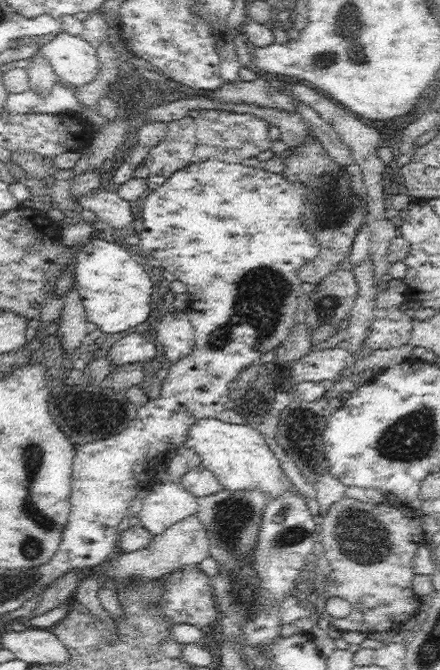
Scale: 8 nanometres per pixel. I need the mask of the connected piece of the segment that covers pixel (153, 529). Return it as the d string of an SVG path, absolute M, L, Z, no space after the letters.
M171 480L159 481L149 488L137 513L140 524L153 535L164 532L172 524L198 512L197 496L182 484Z

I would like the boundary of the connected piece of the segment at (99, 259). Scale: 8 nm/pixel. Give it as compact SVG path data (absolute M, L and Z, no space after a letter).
M90 239L85 245L78 247L77 255L74 257L75 286L82 297L84 311L88 316L88 321L98 325L99 329L108 334L114 332L124 332L132 327L136 327L145 322L150 315L150 294L154 289L154 283L148 270L144 268L142 262L136 260L138 256L130 256L130 248L110 244L106 240Z

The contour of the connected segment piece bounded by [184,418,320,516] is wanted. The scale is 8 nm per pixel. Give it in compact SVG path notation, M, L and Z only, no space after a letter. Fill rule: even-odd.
M213 418L197 420L188 429L185 442L191 446L196 455L202 458L202 464L210 469L224 489L228 491L243 491L260 489L268 495L269 500L279 497L282 493L294 491L300 495L313 516L319 515L319 503L316 499L303 495L286 476L280 462L272 453L270 446L254 425L230 424Z

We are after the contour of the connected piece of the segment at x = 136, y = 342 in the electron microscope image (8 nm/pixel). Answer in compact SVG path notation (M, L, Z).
M136 332L124 336L118 340L108 354L108 360L116 366L122 364L132 364L134 362L144 363L156 357L156 348L149 338L145 338L143 333Z

